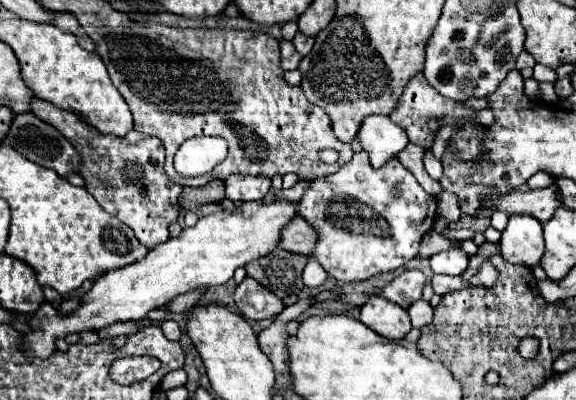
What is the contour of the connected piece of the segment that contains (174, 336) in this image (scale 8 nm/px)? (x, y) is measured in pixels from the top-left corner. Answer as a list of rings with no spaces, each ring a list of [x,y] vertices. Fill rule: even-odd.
[[[165,320],[165,322],[161,324],[161,330],[163,330],[163,334],[165,334],[169,340],[179,340],[179,338],[181,338],[181,328],[179,328],[179,324],[177,324],[175,320]]]

